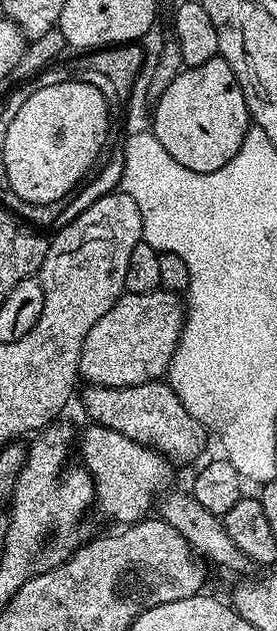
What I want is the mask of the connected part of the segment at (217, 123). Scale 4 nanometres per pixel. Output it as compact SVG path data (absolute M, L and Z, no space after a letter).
M220 58L177 73L155 101L155 107L151 134L156 138L160 151L175 158L179 166L196 172L214 172L227 166L227 162L239 154L239 146L243 146L243 138L251 127L243 90L231 66Z

